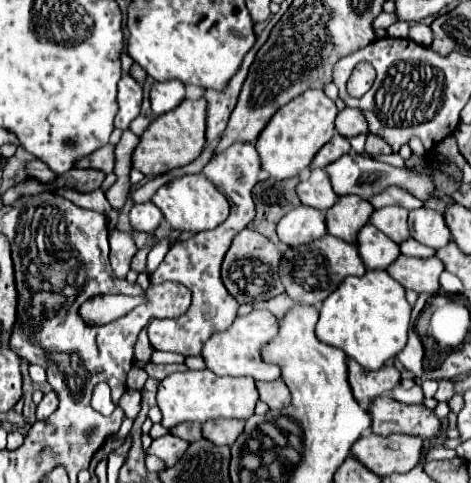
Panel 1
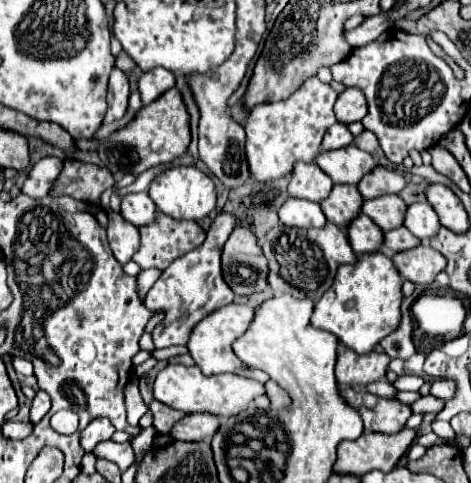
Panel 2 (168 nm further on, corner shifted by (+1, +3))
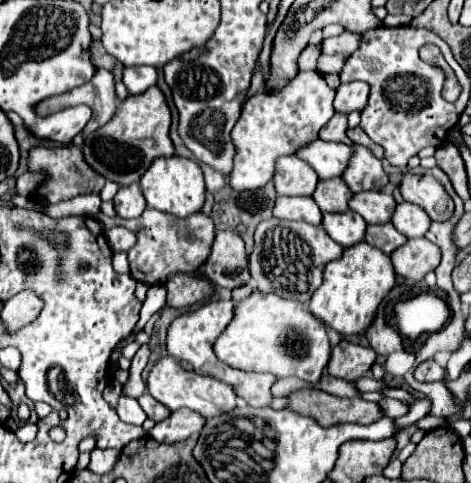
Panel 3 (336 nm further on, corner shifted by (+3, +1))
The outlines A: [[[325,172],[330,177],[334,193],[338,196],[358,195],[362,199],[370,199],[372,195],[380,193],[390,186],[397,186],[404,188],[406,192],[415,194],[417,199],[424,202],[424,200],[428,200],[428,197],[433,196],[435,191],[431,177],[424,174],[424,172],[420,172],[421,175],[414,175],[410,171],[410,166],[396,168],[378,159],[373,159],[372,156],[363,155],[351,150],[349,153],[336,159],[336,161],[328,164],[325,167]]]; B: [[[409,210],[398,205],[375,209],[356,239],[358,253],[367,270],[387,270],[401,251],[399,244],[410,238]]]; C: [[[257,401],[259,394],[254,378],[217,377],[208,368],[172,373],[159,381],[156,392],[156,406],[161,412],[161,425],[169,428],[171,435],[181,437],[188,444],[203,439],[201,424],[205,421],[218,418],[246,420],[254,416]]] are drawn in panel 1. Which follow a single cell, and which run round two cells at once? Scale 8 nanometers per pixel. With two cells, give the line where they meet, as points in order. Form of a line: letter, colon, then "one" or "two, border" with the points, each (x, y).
A: one
B: two, border (369, 222), (384, 233), (398, 244)
C: two, border (200, 424), (195, 420), (186, 420), (177, 422), (169, 428)

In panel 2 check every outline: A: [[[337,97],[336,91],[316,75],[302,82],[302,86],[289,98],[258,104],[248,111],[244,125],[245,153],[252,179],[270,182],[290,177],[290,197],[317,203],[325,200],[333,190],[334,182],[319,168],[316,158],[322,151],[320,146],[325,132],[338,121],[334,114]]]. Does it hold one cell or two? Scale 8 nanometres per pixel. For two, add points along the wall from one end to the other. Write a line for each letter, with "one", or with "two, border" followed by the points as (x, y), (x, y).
A: two, border (315, 163), (298, 161), (294, 165), (290, 176)

